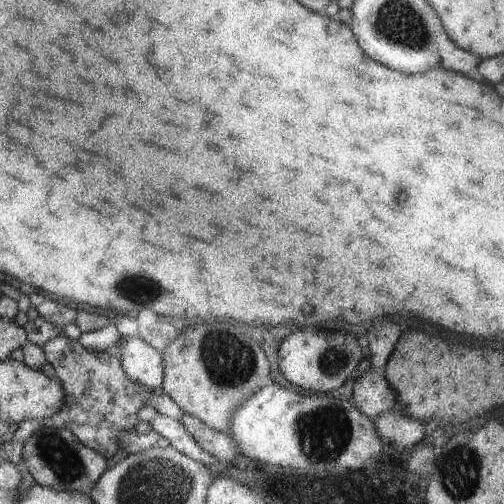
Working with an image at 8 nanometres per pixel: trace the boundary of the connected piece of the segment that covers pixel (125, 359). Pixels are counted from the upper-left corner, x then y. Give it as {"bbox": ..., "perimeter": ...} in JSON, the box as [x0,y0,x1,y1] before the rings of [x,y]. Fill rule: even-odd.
{"bbox":[118,337,162,390],"perimeter":[[[126,337],[118,344],[121,368],[128,379],[151,390],[162,383],[162,356],[158,350],[138,337]]]}

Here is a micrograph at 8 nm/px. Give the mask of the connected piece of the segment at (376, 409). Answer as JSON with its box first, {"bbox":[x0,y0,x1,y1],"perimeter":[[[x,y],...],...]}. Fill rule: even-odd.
{"bbox":[348,370,395,419],"perimeter":[[[369,370],[354,380],[348,403],[352,404],[357,412],[361,412],[367,418],[373,419],[375,416],[379,416],[381,412],[389,412],[393,408],[395,394],[391,392],[387,382],[379,374]]]}

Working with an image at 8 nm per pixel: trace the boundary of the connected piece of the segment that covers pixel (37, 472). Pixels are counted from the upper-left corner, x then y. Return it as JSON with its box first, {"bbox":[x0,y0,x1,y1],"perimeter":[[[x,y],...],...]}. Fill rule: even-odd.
{"bbox":[21,427,106,494],"perimeter":[[[41,427],[32,432],[21,448],[21,466],[37,485],[56,491],[79,491],[88,494],[95,481],[105,472],[106,458],[74,440],[72,432],[64,428]]]}

